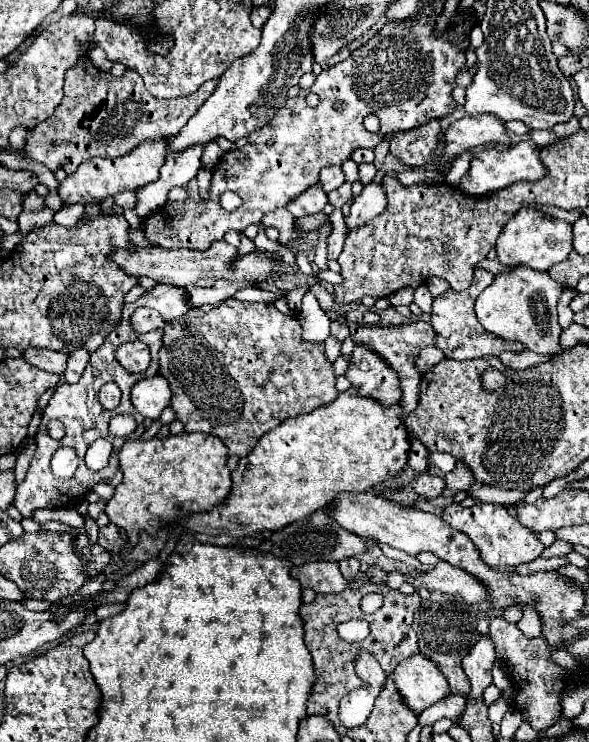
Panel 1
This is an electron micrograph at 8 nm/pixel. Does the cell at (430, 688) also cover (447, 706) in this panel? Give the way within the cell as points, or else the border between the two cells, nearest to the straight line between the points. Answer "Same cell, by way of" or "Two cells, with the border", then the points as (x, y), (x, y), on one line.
Two cells, with the border (417, 715), (420, 715), (426, 708), (435, 704), (438, 700), (442, 700), (444, 696), (449, 694), (449, 691)

